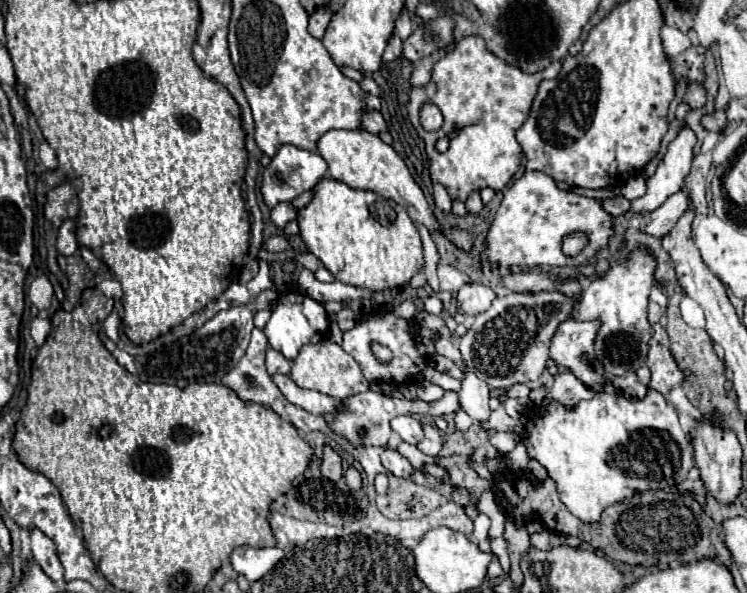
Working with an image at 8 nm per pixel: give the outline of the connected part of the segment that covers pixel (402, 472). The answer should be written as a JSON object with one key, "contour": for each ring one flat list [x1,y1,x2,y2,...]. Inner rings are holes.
{"contour":[[386,448,384,452,382,452,382,464,384,464,384,468,388,470,388,472,392,472,394,476,400,476,400,478,408,478,410,474,412,474,412,466,410,466,410,462,400,454,400,452,396,452,396,450,390,450,390,448]]}

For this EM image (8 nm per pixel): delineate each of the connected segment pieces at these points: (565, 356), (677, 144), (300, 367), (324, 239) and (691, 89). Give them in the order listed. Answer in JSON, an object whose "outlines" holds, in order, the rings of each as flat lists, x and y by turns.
{"outlines":[[[574,312,564,320,560,322,556,334,552,336,550,340,550,358,558,364,558,366,564,366,568,368,578,380,582,380,588,388,596,390,596,392,602,392,604,386,608,386,608,376,604,380,604,366,596,360,594,356,594,340,596,340,596,334,598,334,598,328,600,328,600,320,590,320,590,322,582,322,574,316]],[[684,126,678,136,668,144,668,150,658,164,652,178,648,178,648,190,642,198,632,202,636,212,656,210,666,202,666,198,678,192,684,184,684,178,692,166,692,148,696,144,696,134]],[[322,340,318,344,306,344,302,346,298,358,292,362,292,372,290,378,294,378,294,382,302,388,310,388,310,390,318,390,322,394,330,394,334,398,348,398,360,392,368,390,368,380,364,378,358,362,344,352,342,346,338,346,332,340]],[[322,178,322,182,318,182,318,186,314,188,314,200,298,212,298,226,308,250,322,260,322,264,334,274,334,278,356,288,380,292,386,288,406,286,410,278,424,266,422,240,418,228,402,206,374,192,354,190,344,182,332,178]],[[690,82,688,88,686,88,686,94,684,94,684,100,682,100,690,110,696,110,696,108,702,108,706,104,706,90,700,82]]]}

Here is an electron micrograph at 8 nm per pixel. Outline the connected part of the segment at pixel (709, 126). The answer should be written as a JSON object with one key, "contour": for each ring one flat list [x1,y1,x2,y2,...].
{"contour":[[714,112,714,114,706,114,702,118,702,124,706,130,712,132,720,132,726,126,726,112]]}

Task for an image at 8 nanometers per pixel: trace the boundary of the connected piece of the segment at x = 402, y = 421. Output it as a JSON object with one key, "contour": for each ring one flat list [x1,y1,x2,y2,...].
{"contour":[[404,414,404,416,396,416,392,418,392,430,408,444,418,444,422,442,424,438,424,430,422,430,422,422,416,420,414,416,410,414]]}

